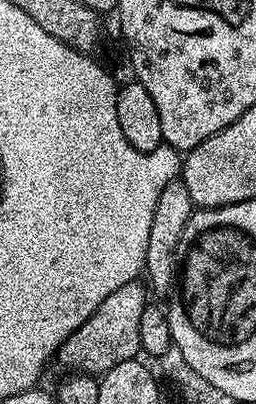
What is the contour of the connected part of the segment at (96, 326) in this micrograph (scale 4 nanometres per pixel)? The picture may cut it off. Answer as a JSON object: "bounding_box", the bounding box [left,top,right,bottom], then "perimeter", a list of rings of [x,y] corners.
{"bounding_box":[56,281,148,375],"perimeter":[[[138,281],[125,283],[116,289],[116,293],[108,293],[96,313],[92,313],[84,325],[80,325],[79,329],[65,339],[56,352],[56,359],[70,367],[66,369],[102,375],[121,361],[133,359],[141,352],[140,315],[148,304],[148,298],[147,288],[142,288],[140,284]]]}

